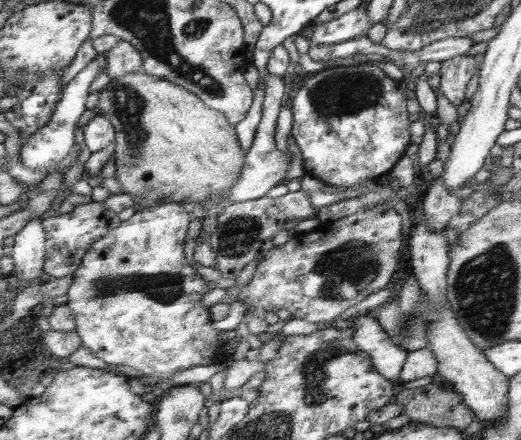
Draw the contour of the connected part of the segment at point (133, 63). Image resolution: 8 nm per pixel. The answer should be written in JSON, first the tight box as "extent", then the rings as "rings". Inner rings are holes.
{"extent":[104,40,142,79],"rings":[[[121,40],[104,54],[109,62],[106,65],[106,72],[111,79],[142,69],[142,55],[126,40]]]}

